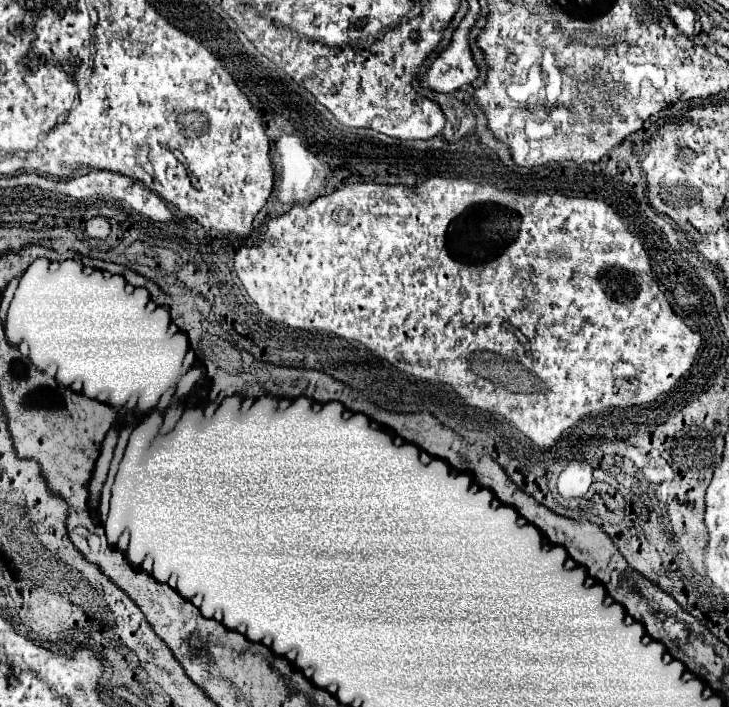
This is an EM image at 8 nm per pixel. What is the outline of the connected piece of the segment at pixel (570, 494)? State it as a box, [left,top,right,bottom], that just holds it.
[557,462,591,498]

